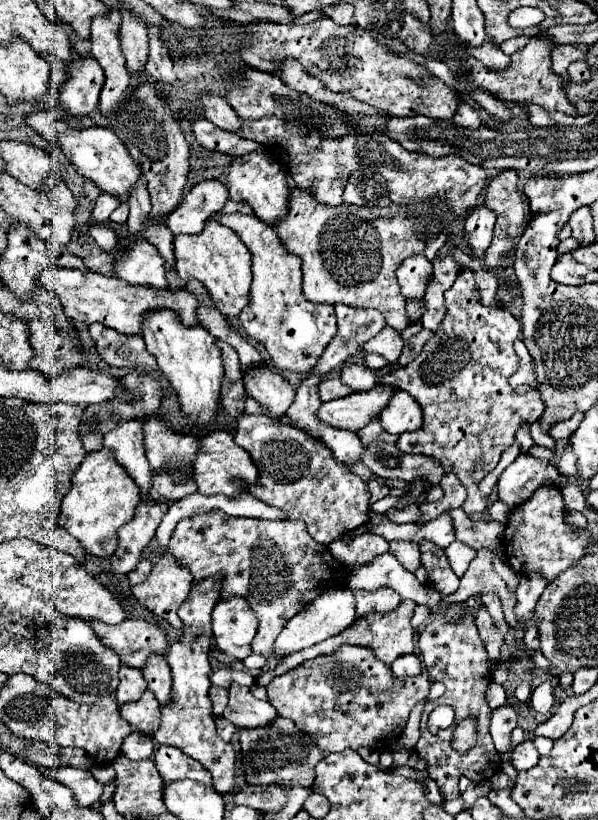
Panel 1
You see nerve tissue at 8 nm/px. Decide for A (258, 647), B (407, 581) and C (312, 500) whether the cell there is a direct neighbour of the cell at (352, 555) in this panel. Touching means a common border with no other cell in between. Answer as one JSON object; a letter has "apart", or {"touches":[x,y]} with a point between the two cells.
{"A":{"touches":[335,558]},"B":{"touches":[367,560]},"C":{"touches":[335,539]}}

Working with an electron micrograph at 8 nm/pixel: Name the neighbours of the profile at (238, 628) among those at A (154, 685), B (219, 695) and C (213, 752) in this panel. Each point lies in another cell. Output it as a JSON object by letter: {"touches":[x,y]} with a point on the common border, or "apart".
{"A":"apart","B":"apart","C":{"touches":[211,621]}}

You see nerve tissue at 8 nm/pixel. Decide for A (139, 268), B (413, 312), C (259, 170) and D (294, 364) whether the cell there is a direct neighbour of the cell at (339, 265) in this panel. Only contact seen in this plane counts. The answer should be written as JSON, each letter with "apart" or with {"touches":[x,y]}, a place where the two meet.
{"A":"apart","B":{"touches":[405,312]},"C":{"touches":[287,210]},"D":{"touches":[300,270]}}

